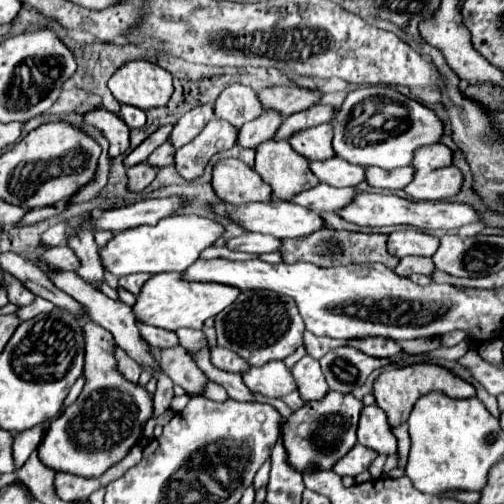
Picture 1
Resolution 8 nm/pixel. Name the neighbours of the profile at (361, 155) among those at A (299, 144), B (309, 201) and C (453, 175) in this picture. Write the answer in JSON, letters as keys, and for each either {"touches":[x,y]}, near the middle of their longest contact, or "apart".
{"A":{"touches":[332,139]},"B":"apart","C":{"touches":[420,147]}}

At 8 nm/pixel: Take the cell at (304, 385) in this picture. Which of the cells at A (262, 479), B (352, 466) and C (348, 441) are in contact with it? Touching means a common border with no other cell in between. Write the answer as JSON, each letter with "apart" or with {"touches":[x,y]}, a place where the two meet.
{"A":"apart","B":"apart","C":{"touches":[317,400]}}

